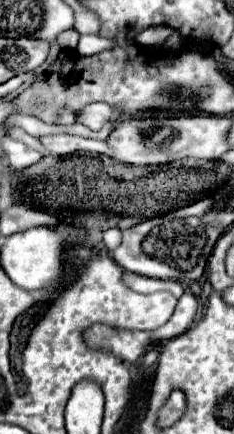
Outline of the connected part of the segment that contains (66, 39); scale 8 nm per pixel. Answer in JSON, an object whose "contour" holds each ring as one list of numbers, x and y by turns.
{"contour":[[66,29,66,31,62,31,62,33,58,35,56,43,60,45,60,49,62,49,62,51,76,49,76,45,78,45,78,37,80,37,80,35,78,35,74,29]]}

